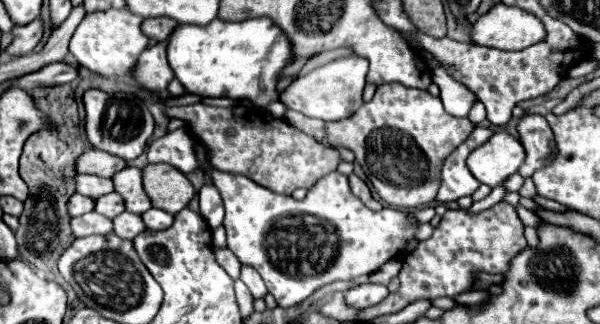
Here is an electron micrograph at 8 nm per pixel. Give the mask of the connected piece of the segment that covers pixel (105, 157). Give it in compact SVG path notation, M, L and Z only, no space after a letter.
M88 149L86 153L80 155L78 163L76 163L76 171L78 173L90 173L90 175L98 175L98 177L112 177L116 171L124 169L128 163L124 159L116 159L110 153L98 151L98 149Z

